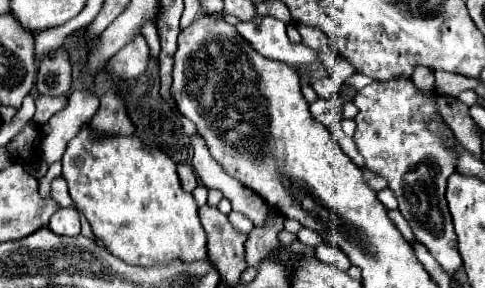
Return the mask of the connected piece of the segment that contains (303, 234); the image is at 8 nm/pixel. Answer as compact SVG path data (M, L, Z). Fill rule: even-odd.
M303 227L297 234L297 237L301 242L306 245L317 247L319 244L322 244L323 240L317 232Z

